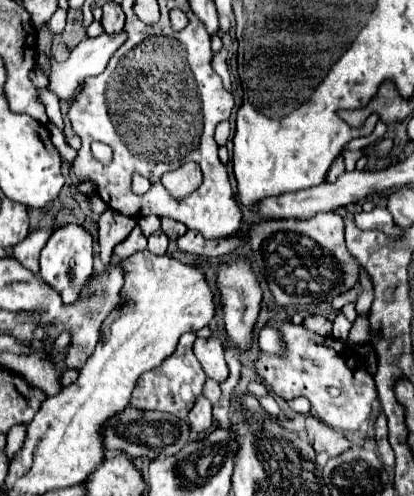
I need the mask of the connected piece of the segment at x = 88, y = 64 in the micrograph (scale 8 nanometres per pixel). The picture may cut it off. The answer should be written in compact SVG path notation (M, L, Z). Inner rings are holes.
M42 23L37 30L38 35L38 49L44 51L50 59L50 65L52 65L52 71L50 71L50 91L60 99L60 101L72 101L74 95L80 91L80 85L86 77L90 75L98 75L106 69L108 65L108 59L110 55L122 45L122 41L126 39L126 33L120 31L120 33L114 33L114 35L108 35L108 33L102 33L100 37L94 37L94 39L84 39L80 45L74 47L74 55L68 55L66 61L56 61L54 55L52 55L52 41L53 36L49 31L48 23Z

